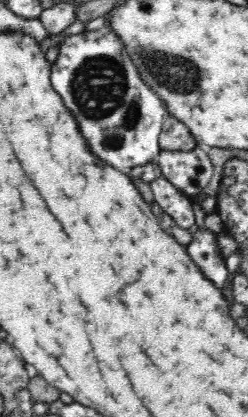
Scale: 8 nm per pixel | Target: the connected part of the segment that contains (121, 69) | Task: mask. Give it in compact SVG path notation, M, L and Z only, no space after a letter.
M84 30L68 36L58 47L58 56L50 64L50 81L78 123L88 151L121 172L155 163L167 109L134 71L130 60L119 55L114 35L106 30Z

